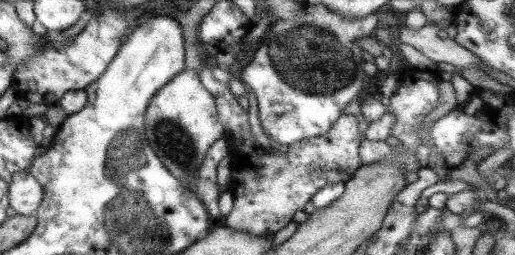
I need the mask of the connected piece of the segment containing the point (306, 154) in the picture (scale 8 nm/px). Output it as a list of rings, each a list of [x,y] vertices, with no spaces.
[[[204,64],[199,71],[198,79],[215,101],[216,119],[219,121],[222,136],[228,140],[228,156],[231,157],[230,183],[232,184],[229,190],[234,196],[234,201],[231,211],[227,213],[225,221],[223,221],[225,227],[245,231],[253,236],[274,234],[289,221],[292,221],[293,214],[296,211],[302,211],[305,203],[311,200],[321,187],[335,183],[345,184],[362,166],[358,155],[359,144],[363,138],[360,135],[361,124],[353,115],[342,114],[324,135],[295,142],[288,147],[287,153],[275,150],[272,151],[274,156],[270,156],[270,152],[263,149],[255,137],[251,135],[247,110],[243,110],[237,104],[237,99],[229,92],[229,88],[217,82],[211,75],[211,69],[208,69]]]

